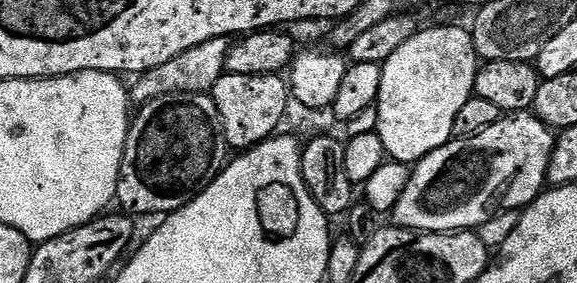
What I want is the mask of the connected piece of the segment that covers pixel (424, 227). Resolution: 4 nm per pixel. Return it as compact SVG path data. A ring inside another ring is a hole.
M524 111L504 115L493 127L485 127L472 137L452 139L429 155L416 161L411 178L401 191L393 210L394 224L400 229L415 229L418 233L454 233L475 231L505 209L527 208L547 185L549 159L553 155L556 134L534 112Z

